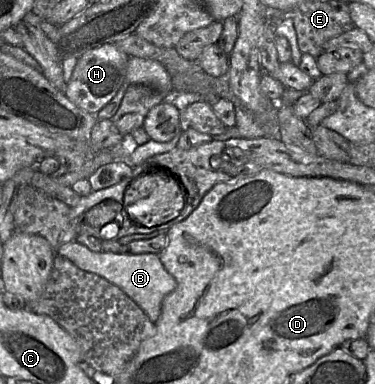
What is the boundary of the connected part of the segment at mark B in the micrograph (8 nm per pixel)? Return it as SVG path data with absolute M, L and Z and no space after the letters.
M71 241L62 245L56 251L56 255L67 258L81 270L94 273L118 287L143 310L153 323L160 317L164 298L177 287L175 278L167 272L157 254L93 252L76 241Z

